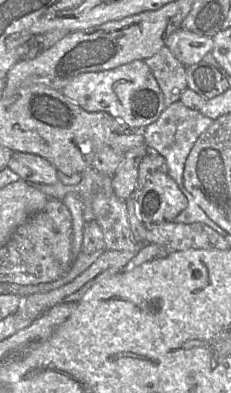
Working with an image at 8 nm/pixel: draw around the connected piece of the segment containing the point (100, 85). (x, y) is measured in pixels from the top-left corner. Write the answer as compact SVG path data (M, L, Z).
M135 60L110 70L81 73L60 91L87 112L107 112L135 130L143 131L166 108L163 92L143 60Z

